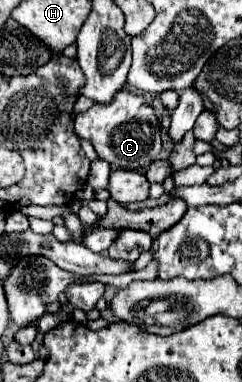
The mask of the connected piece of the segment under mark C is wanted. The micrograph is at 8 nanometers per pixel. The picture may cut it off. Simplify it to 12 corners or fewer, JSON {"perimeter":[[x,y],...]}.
{"perimeter":[[119,90],[75,116],[75,134],[111,168],[143,172],[161,126],[143,96]]}

